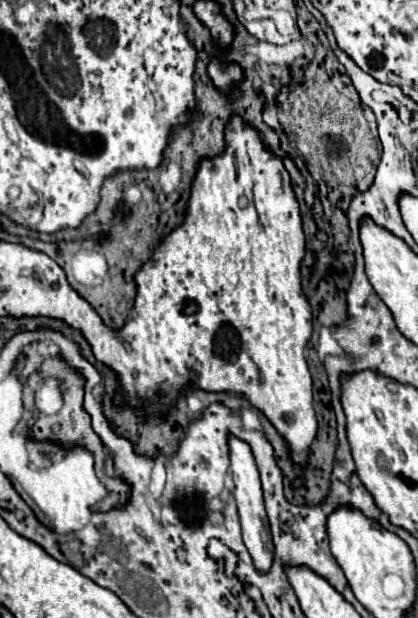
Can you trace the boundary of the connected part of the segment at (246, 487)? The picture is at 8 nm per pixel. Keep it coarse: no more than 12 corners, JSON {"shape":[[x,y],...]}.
{"shape":[[229,434],[243,542],[267,572],[273,542],[255,458]]}

